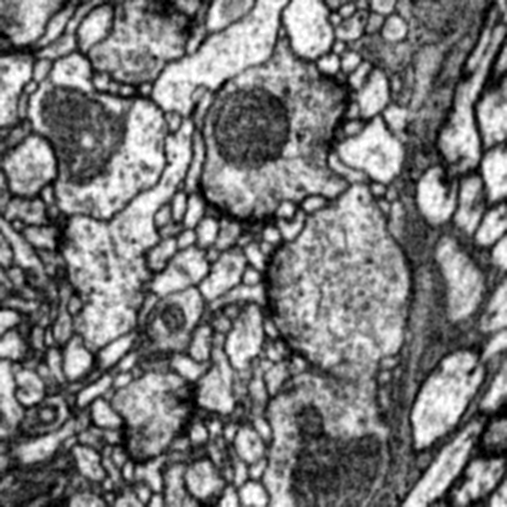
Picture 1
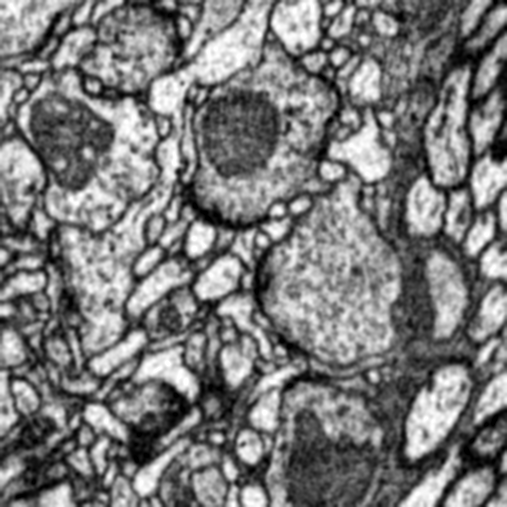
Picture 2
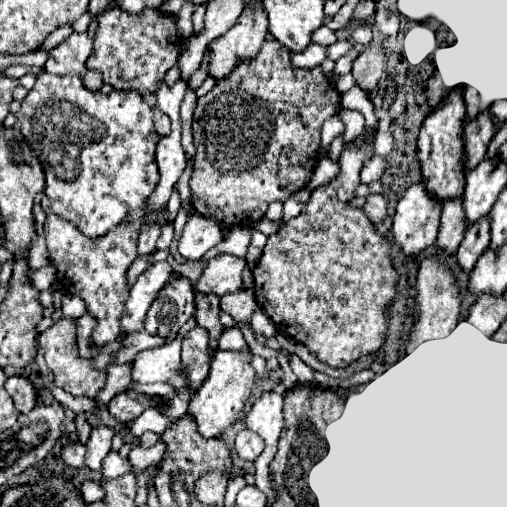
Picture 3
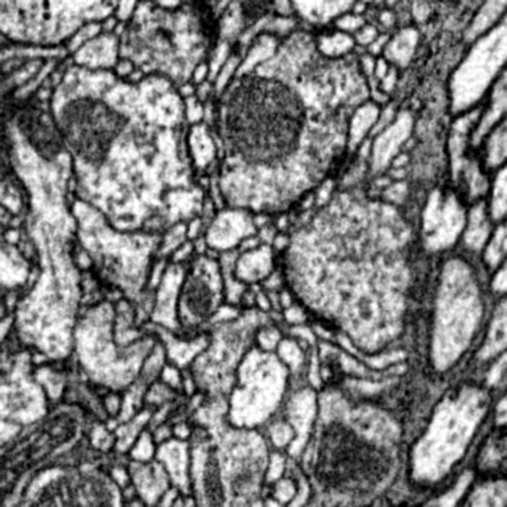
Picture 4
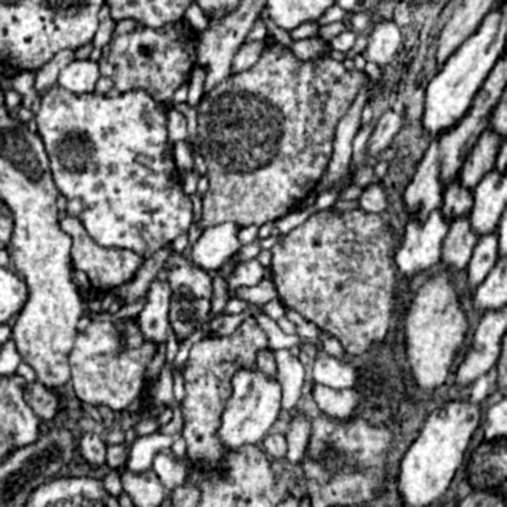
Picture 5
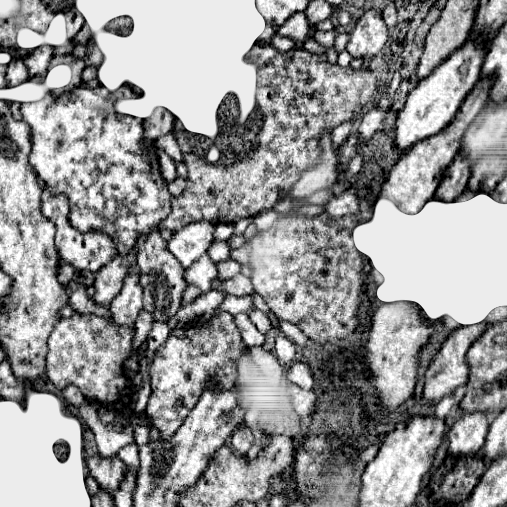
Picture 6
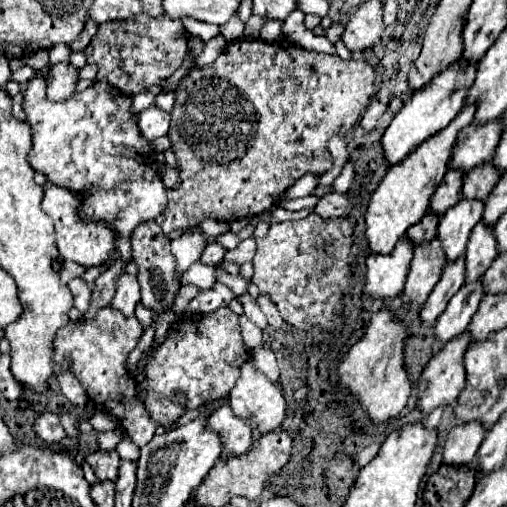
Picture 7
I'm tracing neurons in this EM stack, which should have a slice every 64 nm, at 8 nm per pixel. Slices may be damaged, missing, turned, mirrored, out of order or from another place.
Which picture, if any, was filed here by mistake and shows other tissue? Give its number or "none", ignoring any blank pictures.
none

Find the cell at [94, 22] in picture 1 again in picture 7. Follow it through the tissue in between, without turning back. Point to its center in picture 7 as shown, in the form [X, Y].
[63, 78]

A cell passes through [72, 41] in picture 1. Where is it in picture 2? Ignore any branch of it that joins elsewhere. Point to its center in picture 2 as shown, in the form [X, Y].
[36, 65]

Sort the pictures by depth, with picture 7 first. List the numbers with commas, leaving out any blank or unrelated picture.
7, 6, 5, 4, 3, 2, 1

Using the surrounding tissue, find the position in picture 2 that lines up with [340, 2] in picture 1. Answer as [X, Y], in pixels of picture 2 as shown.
[328, 4]

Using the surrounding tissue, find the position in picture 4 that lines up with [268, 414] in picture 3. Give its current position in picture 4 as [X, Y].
[301, 404]

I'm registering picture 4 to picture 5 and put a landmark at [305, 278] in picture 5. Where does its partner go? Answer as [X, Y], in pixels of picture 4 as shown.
[314, 267]

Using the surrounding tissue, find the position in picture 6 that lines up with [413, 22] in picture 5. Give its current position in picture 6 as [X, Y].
[401, 26]

